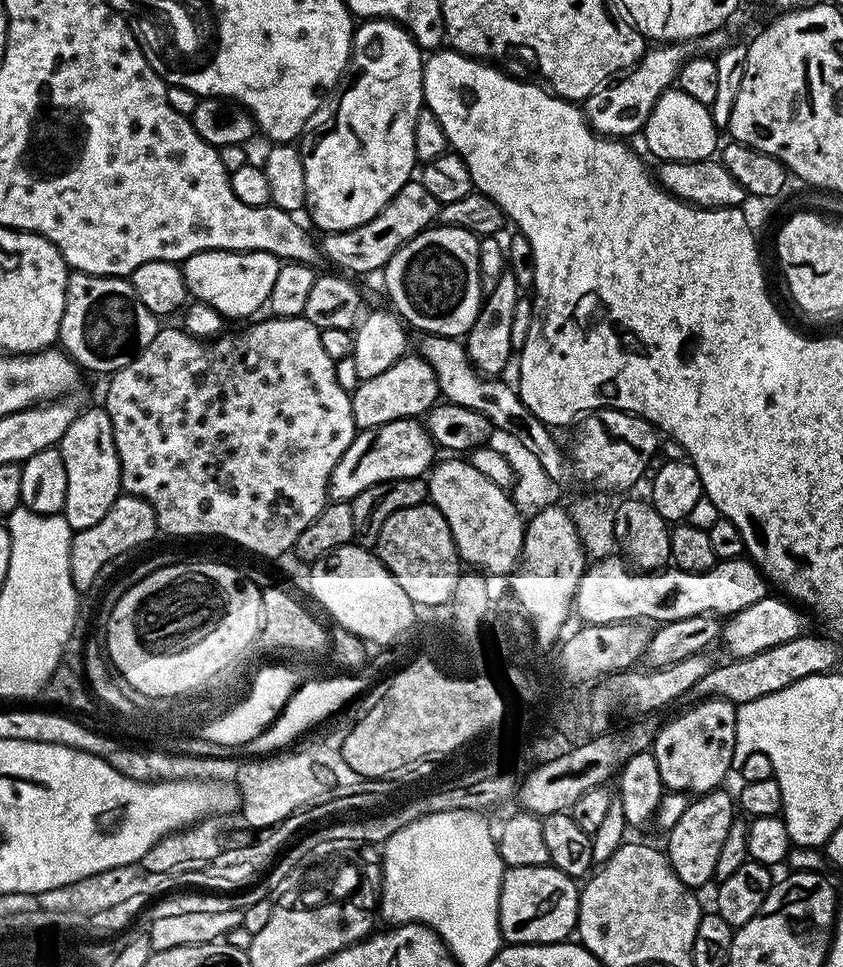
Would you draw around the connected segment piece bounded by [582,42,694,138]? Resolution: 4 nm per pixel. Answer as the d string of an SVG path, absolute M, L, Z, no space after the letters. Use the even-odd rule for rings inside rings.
M664 42L652 46L637 64L632 65L619 78L604 81L584 101L584 117L597 136L609 138L639 137L650 118L650 110L663 92L677 83L680 67L693 56L694 52L684 42Z

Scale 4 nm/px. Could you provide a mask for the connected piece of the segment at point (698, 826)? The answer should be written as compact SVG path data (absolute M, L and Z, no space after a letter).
M725 790L706 792L697 795L688 803L682 818L674 822L674 826L667 829L668 848L666 855L672 863L674 874L688 888L700 890L703 884L713 883L716 867L718 866L718 853L722 851L722 842L726 842L726 833L730 831L734 819L734 796Z

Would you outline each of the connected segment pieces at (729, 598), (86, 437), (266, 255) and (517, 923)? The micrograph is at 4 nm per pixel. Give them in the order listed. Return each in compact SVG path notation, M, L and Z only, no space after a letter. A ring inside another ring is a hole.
M609 558L595 561L584 572L576 591L574 612L587 625L643 620L669 624L678 618L694 618L694 614L715 614L721 618L729 618L769 594L769 581L764 573L747 558L721 560L705 572L687 572L675 566L668 566L663 570L633 570L623 559Z
M102 406L77 411L58 447L66 466L66 502L62 515L73 532L81 532L86 526L96 525L122 494L114 426L108 411Z
M199 252L183 261L182 267L189 297L193 301L210 306L218 315L232 321L240 320L243 316L255 317L255 312L267 305L270 290L278 278L280 265L281 261L269 252Z
M551 864L505 867L500 887L500 935L508 944L558 944L573 935L580 888L573 877Z

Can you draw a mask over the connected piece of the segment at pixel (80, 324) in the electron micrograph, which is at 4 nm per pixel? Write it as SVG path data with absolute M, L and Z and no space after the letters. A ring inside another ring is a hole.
M69 271L58 344L81 369L89 368L92 372L105 372L105 374L116 372L129 364L143 348L150 346L150 342L154 342L154 338L160 333L161 327L161 321L155 314L146 310L142 302L138 302L138 294L134 294L127 279Z

